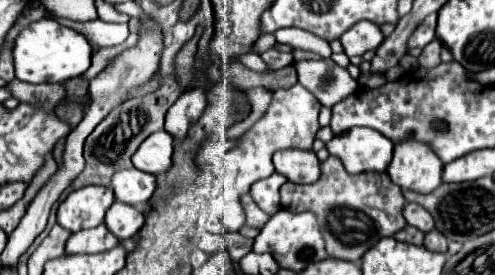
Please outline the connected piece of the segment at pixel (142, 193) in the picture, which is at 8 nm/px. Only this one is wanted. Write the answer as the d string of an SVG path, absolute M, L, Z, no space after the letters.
M137 168L119 170L111 180L111 188L115 192L115 200L131 206L143 206L155 192L155 176Z

